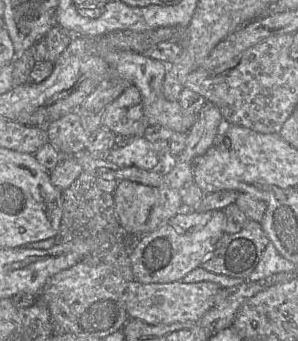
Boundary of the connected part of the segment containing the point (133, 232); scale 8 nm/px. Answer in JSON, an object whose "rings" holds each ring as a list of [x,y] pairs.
{"rings":[[[119,181],[114,193],[115,212],[126,236],[136,236],[144,228],[157,199],[156,188],[138,182]]]}

